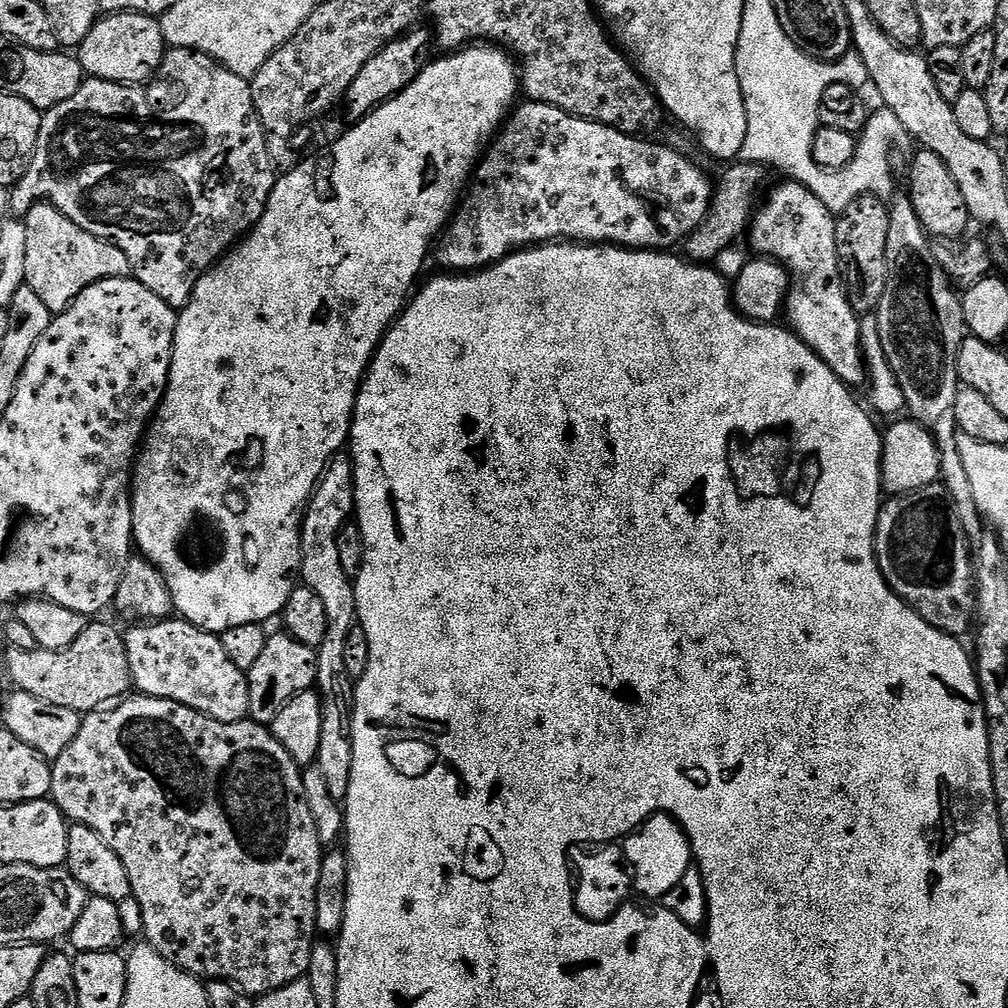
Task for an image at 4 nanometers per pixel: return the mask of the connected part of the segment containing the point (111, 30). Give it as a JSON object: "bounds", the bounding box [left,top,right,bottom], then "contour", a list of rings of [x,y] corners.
{"bounds":[78,12,166,86],"contour":[[[113,12],[97,20],[94,30],[86,34],[86,42],[78,49],[80,65],[84,67],[85,77],[94,80],[109,80],[115,84],[140,86],[153,79],[164,63],[166,45],[157,17],[146,16],[143,12]]]}

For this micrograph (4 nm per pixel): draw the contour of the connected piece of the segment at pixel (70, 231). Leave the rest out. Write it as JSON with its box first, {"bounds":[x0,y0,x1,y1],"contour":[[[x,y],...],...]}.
{"bounds":[22,203,131,314],"contour":[[[50,203],[36,204],[23,217],[22,223],[26,234],[24,283],[38,293],[38,298],[42,298],[54,314],[63,312],[86,286],[131,273],[130,262],[118,246],[82,230],[82,226],[70,222],[66,214]]]}

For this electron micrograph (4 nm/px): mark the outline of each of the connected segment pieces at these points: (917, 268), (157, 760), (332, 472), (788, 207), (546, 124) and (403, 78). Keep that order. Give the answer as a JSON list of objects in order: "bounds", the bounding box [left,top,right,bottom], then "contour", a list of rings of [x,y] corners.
[{"bounds":[875,195,986,538],"contour":[[[897,195],[891,201],[888,213],[890,214],[890,234],[886,237],[888,277],[882,302],[875,311],[882,348],[885,350],[889,366],[897,376],[898,386],[905,395],[907,415],[917,420],[936,440],[940,455],[940,480],[950,494],[953,504],[956,505],[956,513],[962,522],[964,533],[969,538],[979,538],[986,531],[986,521],[974,502],[974,486],[970,486],[970,477],[966,474],[966,466],[958,450],[958,429],[954,418],[954,398],[958,398],[958,390],[962,386],[958,374],[958,354],[966,335],[960,305],[961,297],[948,275],[942,270],[942,266],[938,266],[932,249],[932,240],[924,231],[922,222],[918,222],[918,214],[914,214],[914,206],[908,201],[907,195]]]},{"bounds":[50,694,326,998],"contour":[[[132,694],[119,701],[115,706],[105,707],[99,712],[87,713],[80,721],[78,738],[74,738],[74,742],[70,742],[70,746],[66,746],[66,750],[62,750],[62,754],[58,754],[58,758],[51,761],[51,765],[52,794],[50,799],[52,803],[60,808],[60,811],[64,813],[65,817],[72,824],[90,826],[90,830],[102,834],[102,842],[106,842],[106,846],[110,846],[110,850],[114,850],[114,854],[118,854],[118,858],[122,858],[122,866],[126,866],[126,875],[130,877],[130,886],[132,887],[131,897],[136,899],[141,906],[142,926],[144,927],[142,933],[143,939],[154,950],[158,950],[158,954],[162,954],[162,958],[166,958],[166,962],[178,966],[183,972],[189,972],[191,976],[197,977],[204,982],[210,980],[229,980],[231,984],[238,986],[245,994],[253,998],[265,996],[282,986],[286,986],[290,982],[303,980],[307,977],[312,946],[318,939],[316,928],[316,895],[318,894],[318,878],[322,870],[326,846],[319,840],[318,826],[315,825],[314,815],[311,814],[310,806],[307,805],[306,790],[303,789],[304,773],[301,765],[296,764],[294,758],[290,758],[290,750],[286,750],[286,746],[282,746],[282,742],[278,742],[278,738],[274,738],[271,727],[257,724],[251,718],[245,718],[238,722],[218,722],[214,718],[207,716],[206,713],[194,710],[190,706],[182,706],[178,702],[170,702],[169,700],[154,698],[153,696]]]},{"bounds":[298,450,358,802],"contour":[[[341,450],[333,456],[332,461],[329,462],[327,468],[324,469],[324,475],[320,478],[320,483],[317,484],[315,492],[312,494],[311,500],[308,501],[308,507],[304,509],[304,520],[300,523],[300,571],[298,573],[303,587],[314,590],[314,594],[318,598],[322,598],[322,606],[326,610],[326,618],[328,619],[328,625],[326,626],[326,638],[322,641],[318,649],[318,674],[316,675],[315,687],[322,690],[322,699],[324,702],[324,717],[322,718],[322,738],[320,739],[320,745],[318,746],[318,754],[316,755],[315,765],[319,766],[322,770],[324,778],[326,778],[327,789],[330,790],[331,798],[334,798],[338,802],[344,801],[348,796],[350,790],[350,770],[354,766],[354,746],[352,745],[352,704],[350,703],[350,688],[348,684],[348,639],[352,636],[352,628],[357,627],[358,621],[356,619],[356,585],[353,577],[348,576],[348,572],[344,569],[344,556],[340,553],[340,531],[344,528],[344,520],[351,521],[353,519],[356,510],[356,495],[352,493],[354,490],[354,466],[352,465],[351,455],[347,451]]]},{"bounds":[746,182,866,386],"contour":[[[787,182],[780,184],[772,193],[767,193],[768,201],[757,207],[752,223],[746,233],[746,240],[752,243],[751,251],[757,257],[777,260],[788,270],[790,287],[786,305],[787,323],[791,331],[800,337],[800,341],[818,358],[830,366],[838,379],[849,386],[863,385],[866,380],[865,359],[861,355],[859,324],[861,317],[850,306],[848,287],[844,284],[844,273],[840,267],[838,242],[836,241],[836,216],[828,209],[805,184]]]},{"bounds":[438,102,714,274],"contour":[[[531,102],[522,104],[509,115],[498,135],[485,151],[480,163],[476,165],[474,179],[466,195],[461,199],[450,223],[439,237],[438,252],[440,248],[440,260],[448,267],[445,269],[456,274],[471,274],[481,268],[487,268],[489,264],[497,264],[499,260],[506,259],[514,252],[556,241],[619,246],[633,250],[668,250],[673,247],[671,244],[679,245],[706,218],[714,195],[713,181],[711,184],[707,174],[694,161],[687,160],[682,153],[675,152],[674,149],[667,148],[664,144],[651,144],[648,141],[651,139],[637,138],[627,132],[619,132],[609,124],[601,124],[599,120],[583,120],[580,116],[572,116],[569,112],[564,112],[549,104]]]},{"bounds":[346,26,434,122],"contour":[[[424,26],[415,27],[408,33],[404,33],[396,40],[392,40],[362,70],[358,73],[358,78],[350,86],[346,100],[348,104],[349,121],[355,122],[366,118],[379,105],[385,104],[388,100],[393,100],[418,74],[424,69],[424,65],[429,63],[430,55],[428,50],[432,47],[434,38],[431,31]]]}]

